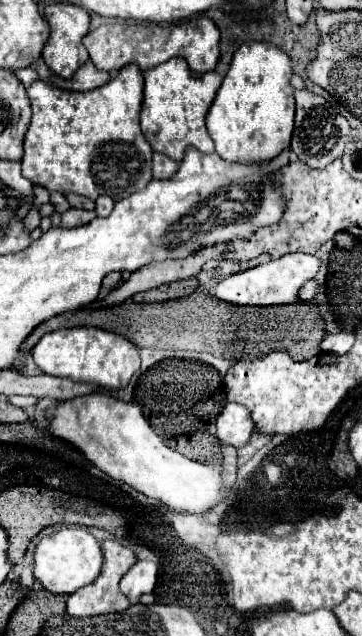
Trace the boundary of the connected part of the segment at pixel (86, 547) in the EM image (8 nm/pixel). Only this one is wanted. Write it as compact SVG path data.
M69 527L69 529L61 529L61 531L41 539L41 543L35 549L33 559L35 559L33 575L47 591L71 595L77 589L93 583L99 577L105 557L103 557L101 541L97 541L91 533L87 533L83 529Z

